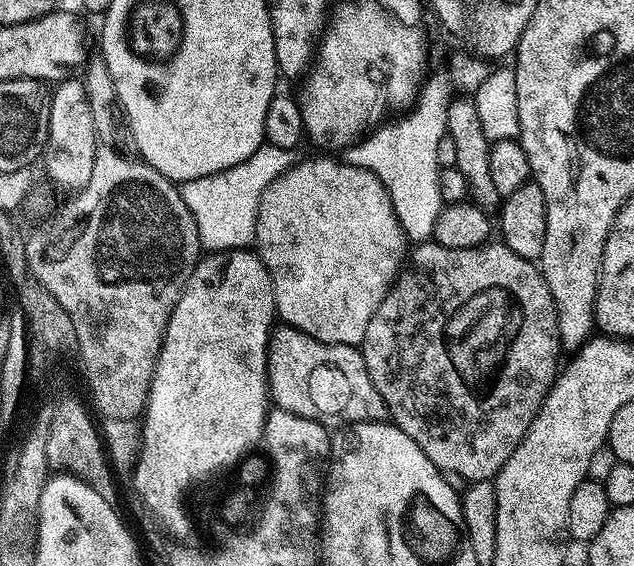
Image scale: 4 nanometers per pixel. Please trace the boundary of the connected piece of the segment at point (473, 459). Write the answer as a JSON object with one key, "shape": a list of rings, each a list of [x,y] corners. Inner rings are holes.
{"shape":[[[437,243],[415,244],[409,250],[404,268],[384,295],[380,307],[376,307],[372,319],[368,319],[368,331],[364,331],[360,348],[368,375],[376,391],[380,391],[386,404],[387,414],[392,418],[393,424],[403,429],[418,444],[420,451],[424,451],[424,455],[428,455],[428,459],[432,459],[432,463],[437,469],[442,470],[443,474],[455,473],[468,483],[489,481],[497,477],[500,467],[508,463],[508,455],[516,451],[528,427],[532,427],[532,419],[536,419],[544,399],[550,394],[555,377],[560,372],[558,312],[554,306],[552,291],[548,291],[548,283],[542,278],[542,270],[535,262],[516,255],[516,251],[512,251],[507,245],[501,243],[487,243],[467,249],[444,247]]]}

